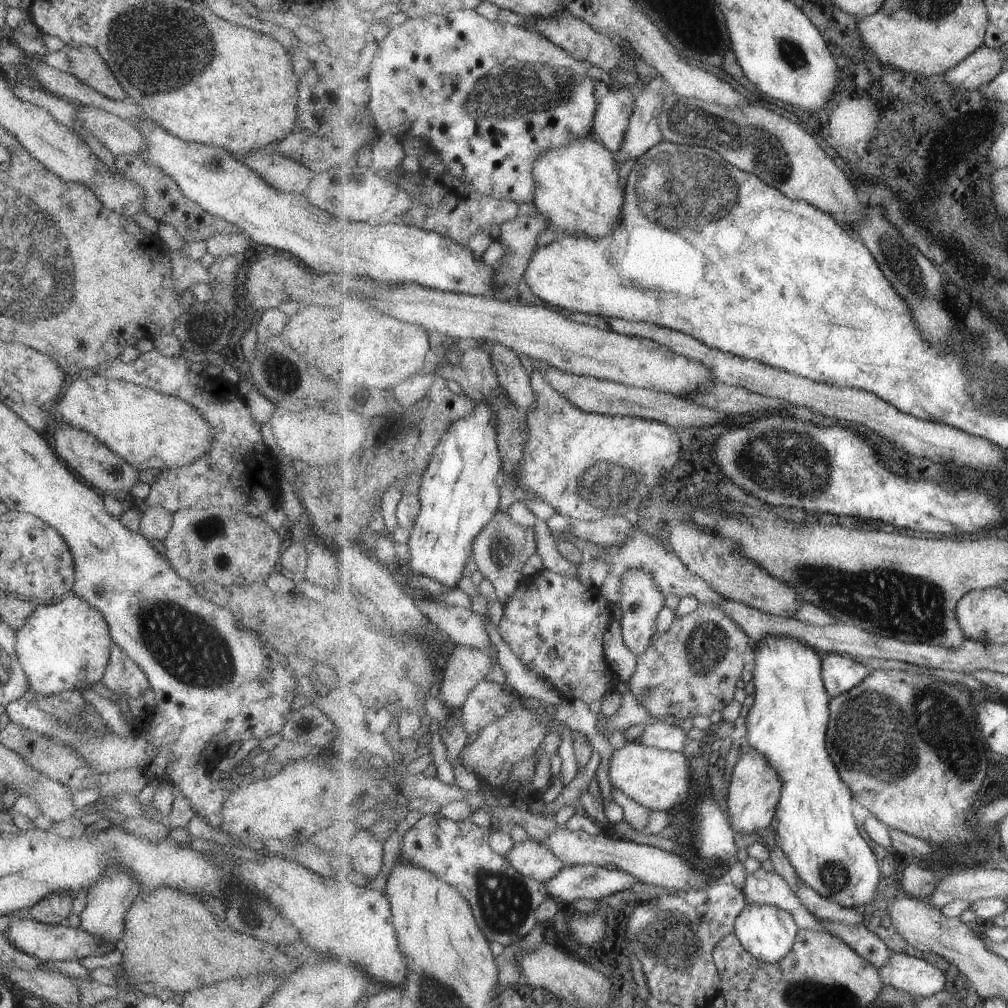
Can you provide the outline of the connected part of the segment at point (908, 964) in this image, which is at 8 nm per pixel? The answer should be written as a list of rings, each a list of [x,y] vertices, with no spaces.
[[[893,953],[881,970],[888,986],[903,990],[915,998],[925,997],[944,991],[947,974],[934,964],[919,956],[907,953]]]

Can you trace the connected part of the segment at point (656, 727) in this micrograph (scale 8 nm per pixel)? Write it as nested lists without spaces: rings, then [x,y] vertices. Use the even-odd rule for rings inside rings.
[[[656,719],[645,725],[642,735],[638,738],[638,742],[649,747],[656,747],[667,751],[681,752],[684,744],[687,744],[687,734],[683,732],[683,728],[679,725],[669,726]]]

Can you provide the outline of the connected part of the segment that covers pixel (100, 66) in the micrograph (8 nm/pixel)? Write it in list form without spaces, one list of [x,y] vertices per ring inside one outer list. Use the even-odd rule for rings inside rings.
[[[74,46],[65,48],[69,60],[69,73],[95,92],[107,98],[122,101],[127,99],[127,94],[119,86],[115,76],[112,76],[107,64],[99,53],[90,46]]]

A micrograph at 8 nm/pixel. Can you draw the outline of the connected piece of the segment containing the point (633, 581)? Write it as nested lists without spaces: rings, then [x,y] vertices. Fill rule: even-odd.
[[[639,566],[635,570],[629,570],[623,574],[621,578],[621,600],[618,602],[618,607],[622,612],[621,620],[623,629],[623,638],[627,648],[633,650],[637,656],[643,654],[651,644],[653,638],[655,638],[655,620],[657,614],[661,612],[661,608],[665,607],[666,595],[659,590],[657,582],[655,582],[655,576],[641,570]]]

